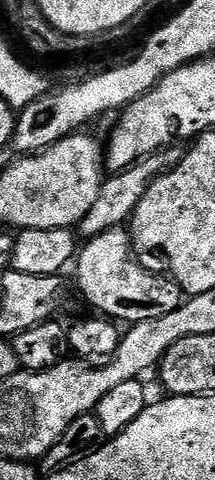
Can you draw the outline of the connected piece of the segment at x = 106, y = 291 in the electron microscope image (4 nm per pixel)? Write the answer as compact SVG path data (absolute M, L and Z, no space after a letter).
M123 227L109 229L109 233L101 233L101 237L86 240L78 248L74 271L84 301L92 303L99 310L96 312L123 325L165 317L165 313L173 313L173 309L185 301L185 292L174 279L155 275L140 263L131 245L131 236Z

